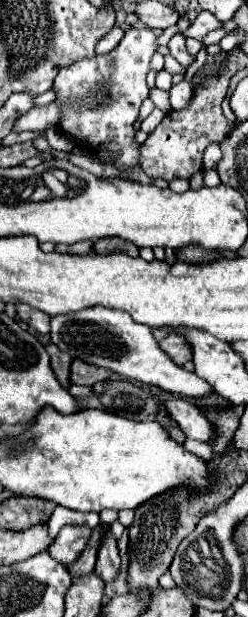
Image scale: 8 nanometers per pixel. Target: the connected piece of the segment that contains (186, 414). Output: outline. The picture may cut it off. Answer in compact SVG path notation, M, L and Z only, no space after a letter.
M172 398L164 406L166 406L170 418L182 428L186 438L208 442L214 436L212 424L206 420L206 416L200 412L200 408L196 408L194 404L190 404L182 398Z

